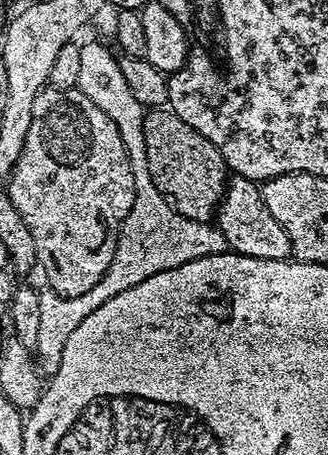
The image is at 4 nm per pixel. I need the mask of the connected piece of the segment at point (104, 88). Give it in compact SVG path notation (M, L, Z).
M84 41L81 45L81 65L77 89L85 96L89 96L89 100L93 100L93 104L97 104L97 108L101 108L101 112L105 112L105 116L109 116L109 120L113 120L113 124L117 124L117 132L121 132L121 140L125 144L127 155L131 161L131 171L135 181L135 203L118 227L113 260L109 264L105 276L101 276L101 280L97 280L97 284L93 284L93 288L89 288L89 292L81 292L81 296L76 298L66 298L50 288L38 291L41 313L39 313L37 346L33 353L39 364L39 372L44 376L58 372L61 368L61 356L65 352L65 343L69 341L69 336L73 336L73 328L77 328L77 324L81 324L81 320L85 320L85 316L97 312L97 308L101 308L101 304L105 304L105 300L113 300L113 296L125 292L125 288L133 288L133 284L141 284L141 280L149 280L149 276L157 276L157 272L169 272L173 268L181 268L181 264L189 264L189 260L201 260L205 256L226 254L229 250L225 236L219 231L218 225L211 222L189 220L185 216L181 216L169 205L165 196L161 196L161 192L157 192L157 188L149 176L147 157L145 156L145 132L143 131L145 107L137 104L129 84L125 84L125 76L121 76L119 58L111 55L110 50L99 42Z

